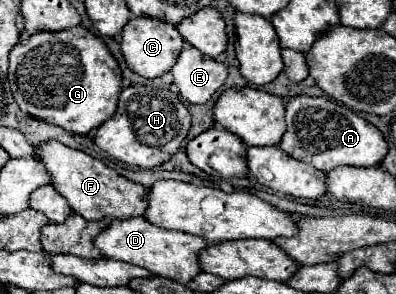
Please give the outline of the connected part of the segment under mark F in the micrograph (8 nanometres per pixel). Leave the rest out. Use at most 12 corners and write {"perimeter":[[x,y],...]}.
{"perimeter":[[48,141],[38,159],[88,221],[130,219],[148,189],[98,159]]}

